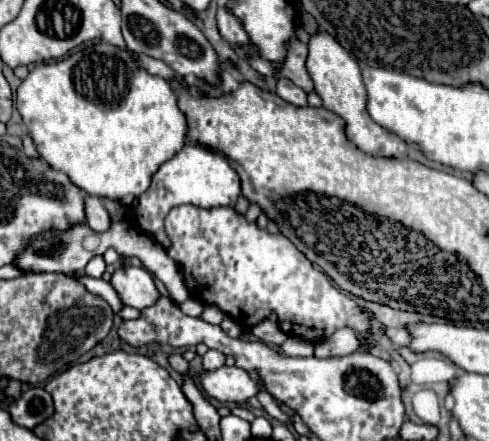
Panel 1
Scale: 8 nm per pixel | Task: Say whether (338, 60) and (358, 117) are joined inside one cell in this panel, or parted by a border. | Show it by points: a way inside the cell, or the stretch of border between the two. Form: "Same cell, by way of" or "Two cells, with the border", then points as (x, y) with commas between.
Same cell, by way of (345, 85)

